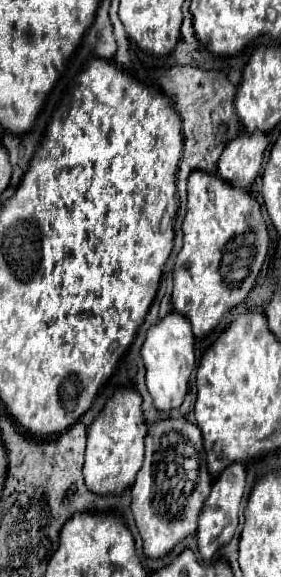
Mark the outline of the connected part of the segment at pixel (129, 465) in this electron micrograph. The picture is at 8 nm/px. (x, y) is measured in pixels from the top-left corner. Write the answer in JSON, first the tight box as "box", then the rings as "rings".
{"box":[84,387,146,493],"rings":[[[118,387],[88,427],[84,481],[92,493],[122,493],[134,483],[138,469],[142,467],[146,423],[142,419],[142,397],[130,387]]]}

